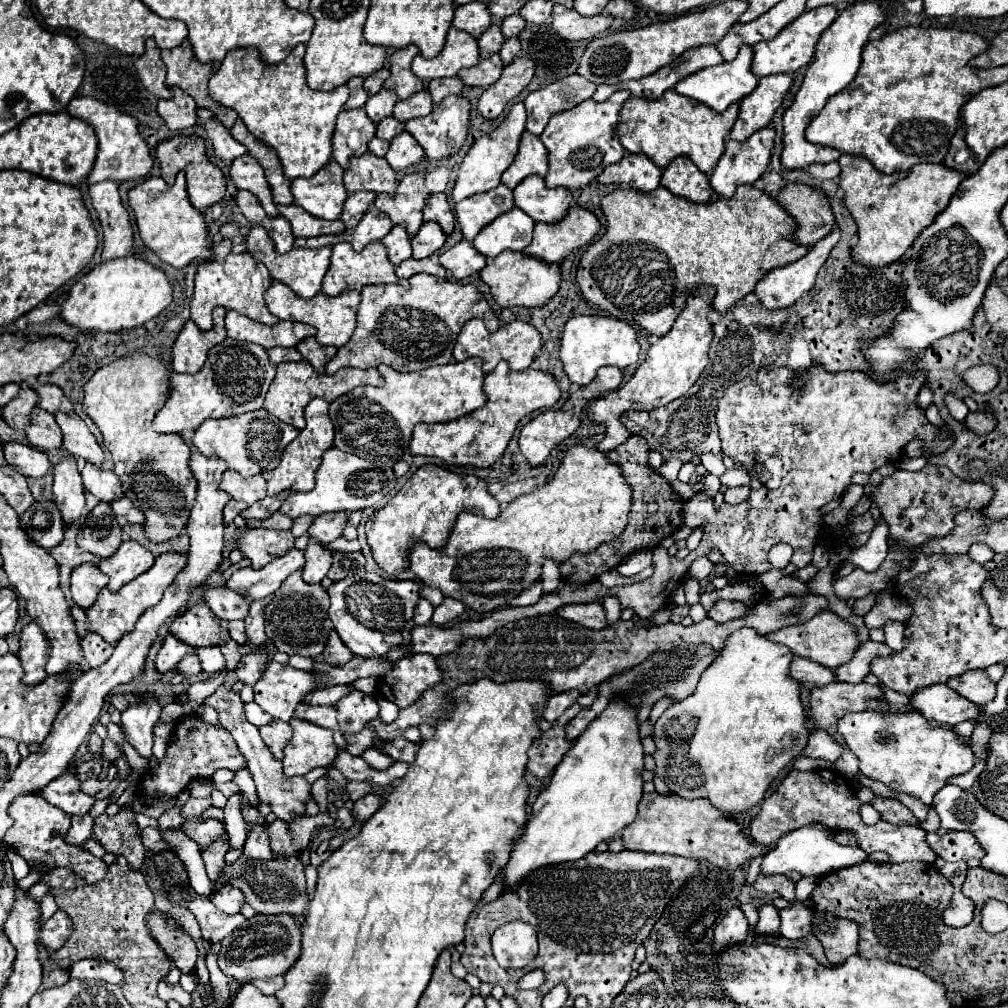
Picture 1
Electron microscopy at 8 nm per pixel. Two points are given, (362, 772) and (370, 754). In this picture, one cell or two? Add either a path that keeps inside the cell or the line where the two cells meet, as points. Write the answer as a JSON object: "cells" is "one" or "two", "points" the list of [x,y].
{"cells":"two","points":[[361,756],[370,767],[378,771],[385,771],[396,762]]}

